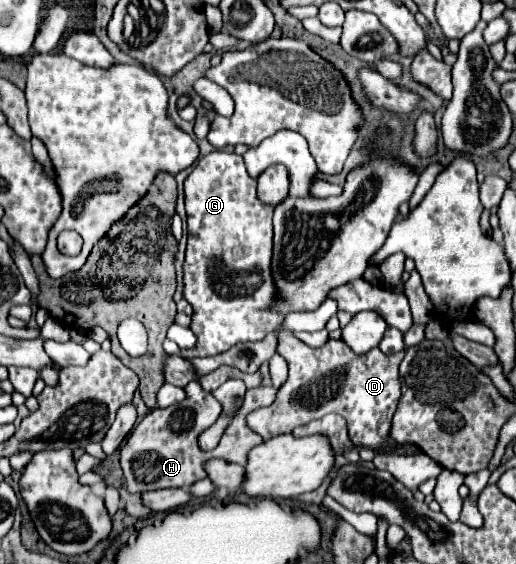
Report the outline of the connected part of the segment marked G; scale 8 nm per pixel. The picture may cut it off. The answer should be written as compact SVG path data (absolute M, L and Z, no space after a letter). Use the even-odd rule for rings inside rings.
M214 150L206 154L184 182L186 192L186 214L188 214L188 248L182 266L184 300L178 302L178 312L192 316L190 330L196 334L198 344L190 350L180 350L184 358L192 356L214 356L226 352L238 342L256 342L278 328L284 316L274 316L264 312L272 302L272 276L270 276L270 256L272 256L272 212L274 206L264 204L258 198L256 178L246 170L244 158L236 152Z

